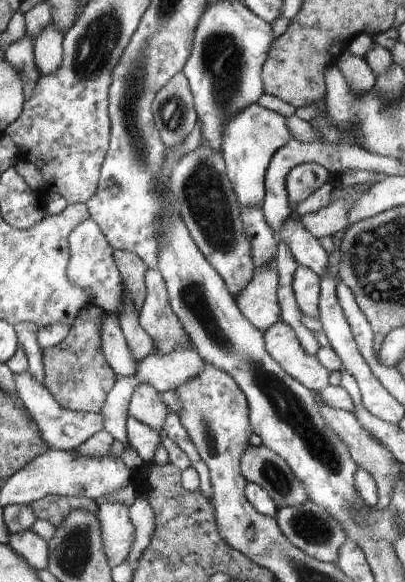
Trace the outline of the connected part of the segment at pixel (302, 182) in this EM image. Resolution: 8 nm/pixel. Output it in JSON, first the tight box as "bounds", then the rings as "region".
{"bounds":[285,163,329,221],"region":[[[317,163],[297,165],[289,171],[285,185],[287,185],[287,193],[295,221],[302,221],[302,216],[296,210],[297,204],[307,199],[328,181],[329,172]]]}

